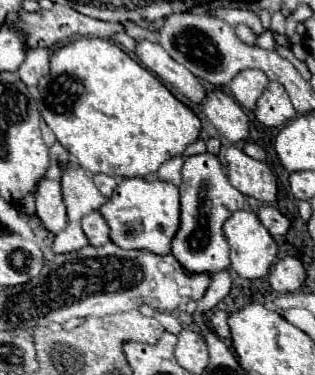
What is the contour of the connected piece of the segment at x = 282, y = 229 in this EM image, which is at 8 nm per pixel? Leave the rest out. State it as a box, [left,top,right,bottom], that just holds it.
[258,206,292,236]

